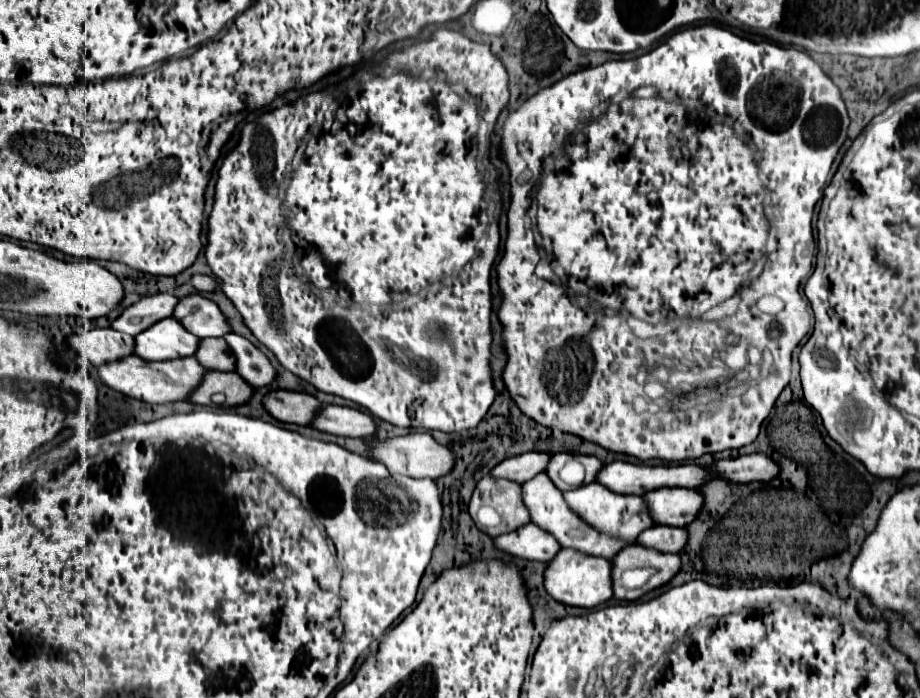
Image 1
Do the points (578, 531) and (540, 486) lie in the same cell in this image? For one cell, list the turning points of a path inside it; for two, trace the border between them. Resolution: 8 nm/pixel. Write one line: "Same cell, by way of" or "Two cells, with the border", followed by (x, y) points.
Same cell, by way of (562, 510)

